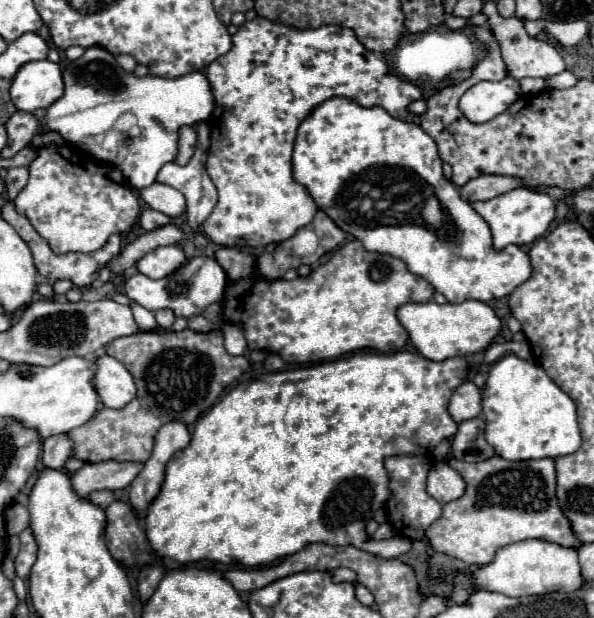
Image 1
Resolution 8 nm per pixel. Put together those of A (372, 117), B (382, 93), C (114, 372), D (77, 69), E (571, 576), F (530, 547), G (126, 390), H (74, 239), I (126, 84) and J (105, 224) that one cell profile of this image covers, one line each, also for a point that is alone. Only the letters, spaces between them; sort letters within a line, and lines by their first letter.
A
B
C G
D I
E F
H J

